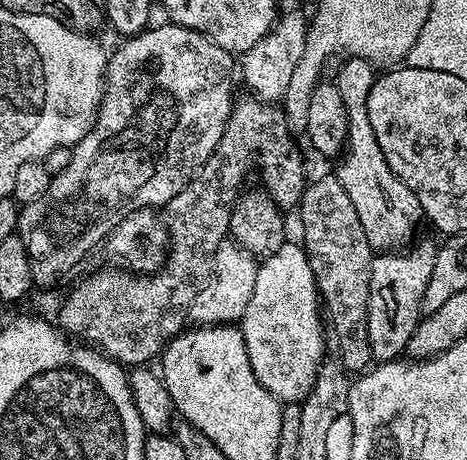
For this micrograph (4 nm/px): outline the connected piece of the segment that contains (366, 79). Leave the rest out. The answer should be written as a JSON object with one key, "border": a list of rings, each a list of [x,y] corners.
{"border":[[[346,57],[343,62],[336,84],[348,111],[348,139],[336,176],[348,199],[352,199],[352,207],[356,207],[360,227],[364,227],[364,239],[368,239],[371,250],[394,251],[415,240],[414,232],[424,221],[420,199],[416,199],[414,192],[388,167],[388,159],[384,159],[384,151],[380,151],[380,143],[376,143],[376,131],[372,131],[368,117],[368,95],[376,80],[375,66],[359,57]]]}

